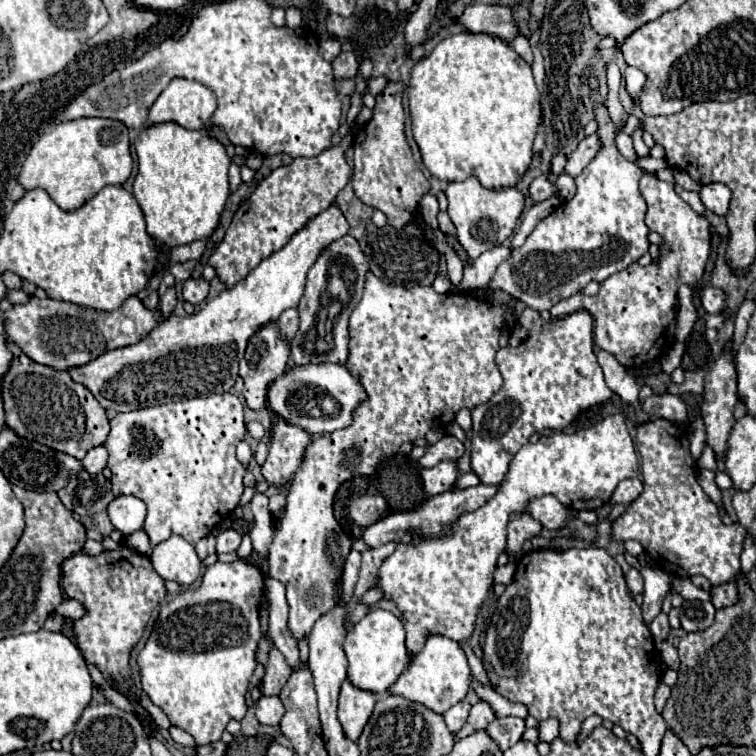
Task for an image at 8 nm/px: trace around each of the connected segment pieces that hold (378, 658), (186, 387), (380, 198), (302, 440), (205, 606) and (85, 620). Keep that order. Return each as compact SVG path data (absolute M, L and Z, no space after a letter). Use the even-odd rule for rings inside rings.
M369 610L347 634L343 644L349 668L349 680L363 690L371 690L375 694L387 692L387 688L401 676L401 672L409 664L407 646L405 646L405 626L403 622L387 610Z
M329 206L291 236L279 252L251 270L245 280L223 290L199 312L183 318L171 314L139 344L109 350L83 366L69 368L69 376L89 388L103 408L113 408L115 412L131 412L183 398L229 392L237 382L239 360L251 336L265 324L279 320L283 310L299 304L309 268L315 264L321 250L343 238L347 230L349 224L343 212L337 206Z
M389 82L387 88L377 96L377 106L373 118L365 124L353 142L353 188L357 198L381 210L387 216L387 224L393 228L405 228L417 216L417 206L421 198L431 190L425 174L413 160L411 148L403 130L403 104L401 104L403 84Z
M279 416L271 430L269 456L261 466L263 478L269 484L277 484L277 486L291 484L311 442L313 442L313 434L309 434L301 426L289 424L285 418Z
M237 560L237 562L231 562L231 564L223 564L223 562L217 562L213 566L207 568L205 572L205 580L201 582L201 586L197 590L185 590L181 592L177 598L173 598L171 602L163 604L161 608L161 622L153 628L149 640L145 642L145 648L139 652L137 656L137 664L139 664L139 676L141 676L141 688L143 692L151 698L151 702L155 706L159 706L169 722L185 732L189 732L197 744L209 744L209 742L217 742L221 738L221 734L225 732L225 726L229 724L229 720L243 720L245 712L247 712L247 704L245 704L245 694L247 694L247 684L249 684L249 678L253 676L255 672L255 666L257 666L257 660L255 660L255 650L257 650L257 644L261 640L261 630L259 630L259 600L263 596L263 574L259 568L255 568L253 564L249 564L247 560Z
M125 540L119 542L119 548L113 550L113 552L103 552L99 556L89 556L89 554L75 554L71 558L67 558L63 562L63 590L69 598L73 600L79 600L85 604L87 608L87 614L75 622L75 634L77 634L77 640L79 640L79 648L85 656L87 662L95 664L103 676L109 678L109 682L117 688L121 688L125 694L127 694L127 682L125 682L125 676L129 674L129 654L131 654L131 648L139 642L143 630L145 630L145 624L153 612L153 608L165 598L165 588L163 588L163 580L161 576L151 568L151 560L147 556L141 556L137 554L135 550L131 550Z

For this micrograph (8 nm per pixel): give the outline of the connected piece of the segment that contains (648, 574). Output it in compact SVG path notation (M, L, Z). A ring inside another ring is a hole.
M639 566L639 572L645 580L645 592L643 592L643 622L649 626L659 614L661 614L661 602L665 594L671 590L671 574L655 568L643 568Z

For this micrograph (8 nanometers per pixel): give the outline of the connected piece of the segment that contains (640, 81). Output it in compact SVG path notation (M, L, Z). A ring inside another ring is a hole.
M627 68L625 70L625 86L627 86L627 92L629 92L629 96L631 96L631 100L637 104L637 100L639 100L639 92L643 90L643 86L645 86L645 80L647 80L647 76L639 70L639 68Z

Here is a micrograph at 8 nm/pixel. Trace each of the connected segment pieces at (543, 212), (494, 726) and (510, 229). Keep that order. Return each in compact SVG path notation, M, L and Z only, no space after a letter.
M551 196L551 198L547 198L545 202L535 204L535 206L527 212L525 220L521 222L521 228L517 230L515 238L511 240L511 248L519 248L519 246L525 242L525 238L533 232L533 228L535 228L543 218L547 218L559 204L561 204L561 200L559 200L557 196Z
M511 716L509 718L495 718L487 726L487 734L497 742L501 752L511 748L515 742L519 742L523 732L525 732L525 722L521 718L511 718Z
M475 176L463 182L451 182L445 194L449 200L449 218L457 228L457 240L473 260L491 246L505 242L515 232L519 216L525 208L525 196L517 186L507 186L499 190L485 188Z

